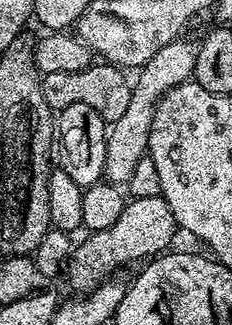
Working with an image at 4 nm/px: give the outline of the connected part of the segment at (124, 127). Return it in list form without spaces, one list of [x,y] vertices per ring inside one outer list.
[[[179,37],[160,49],[152,60],[145,63],[133,80],[127,111],[120,120],[109,126],[106,137],[104,177],[111,183],[125,185],[136,169],[137,162],[149,152],[151,125],[155,117],[155,106],[171,89],[184,82],[189,82],[194,74],[197,44]]]

